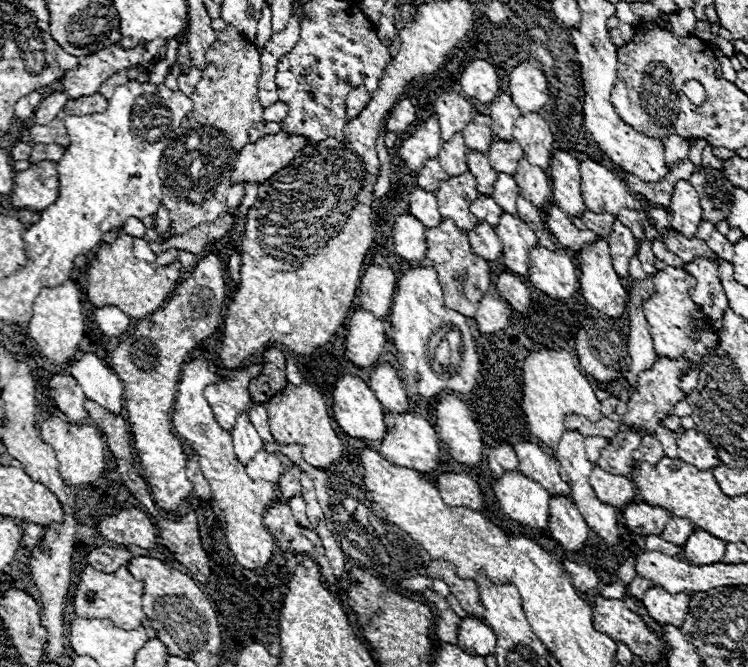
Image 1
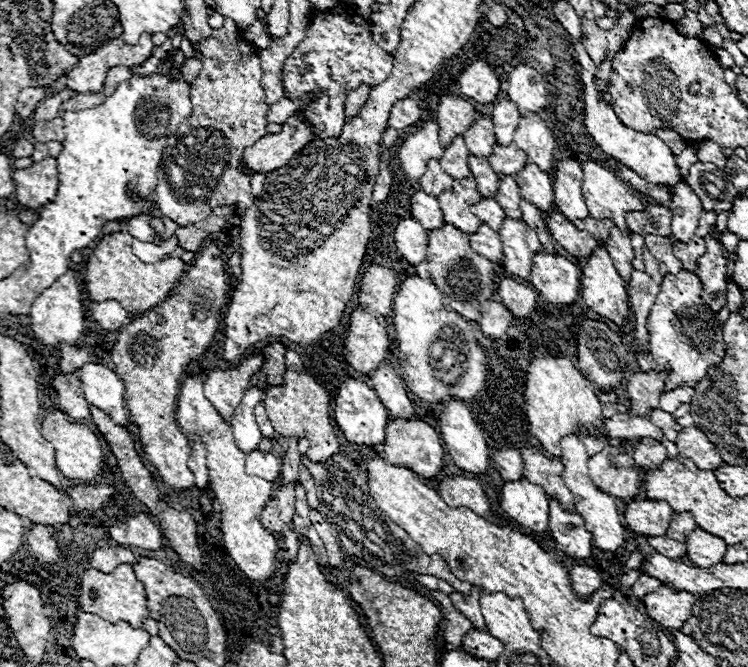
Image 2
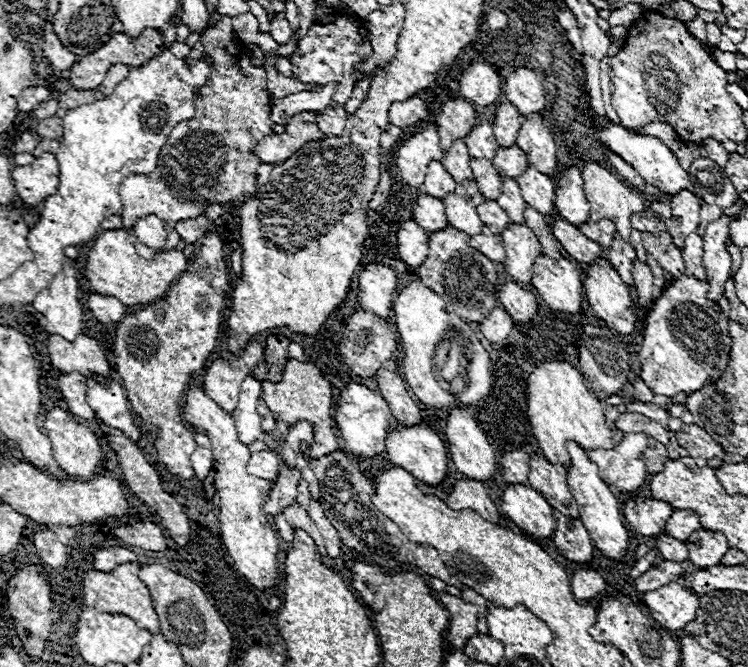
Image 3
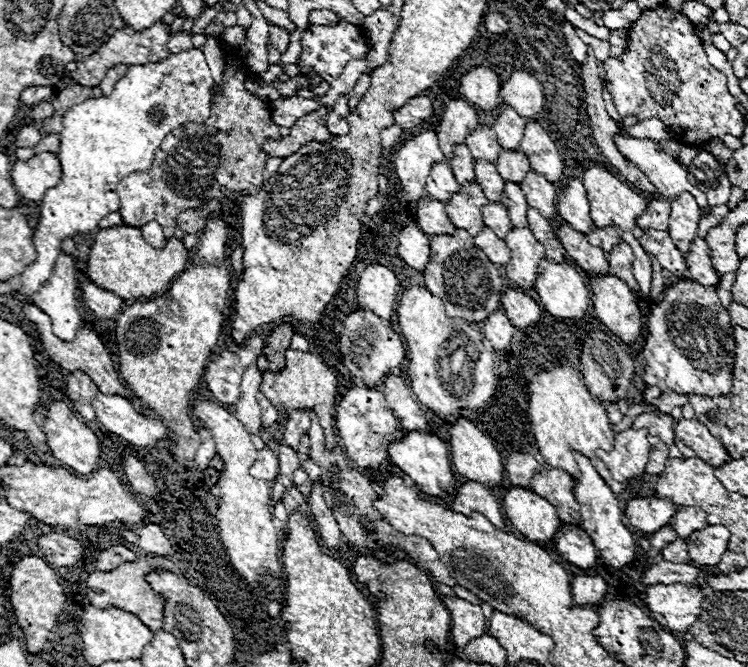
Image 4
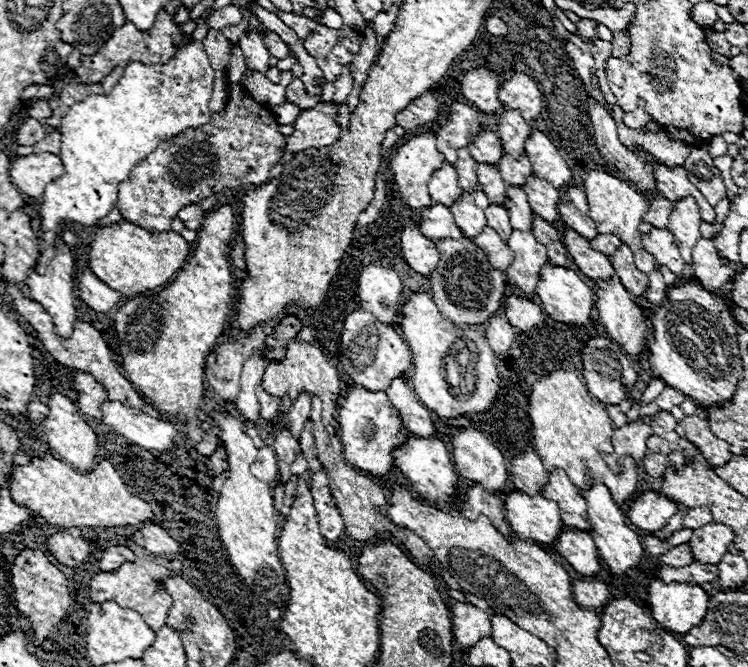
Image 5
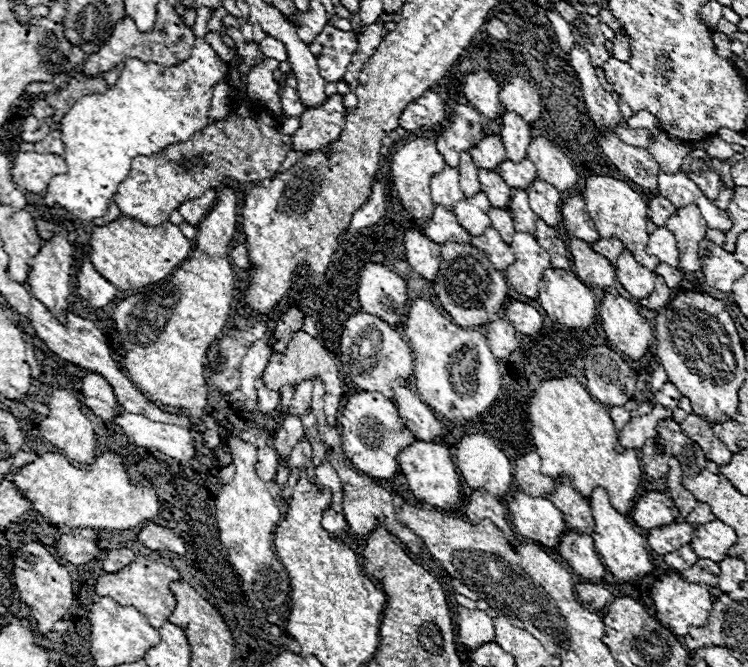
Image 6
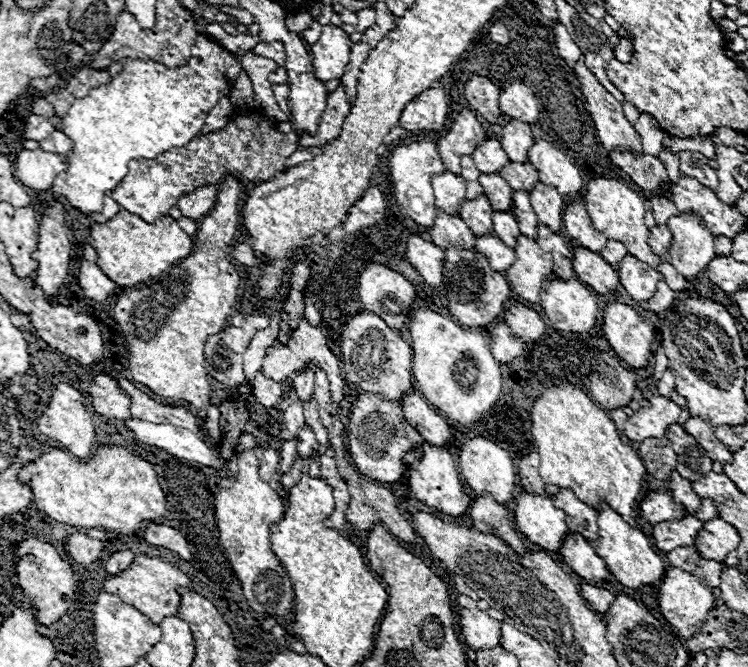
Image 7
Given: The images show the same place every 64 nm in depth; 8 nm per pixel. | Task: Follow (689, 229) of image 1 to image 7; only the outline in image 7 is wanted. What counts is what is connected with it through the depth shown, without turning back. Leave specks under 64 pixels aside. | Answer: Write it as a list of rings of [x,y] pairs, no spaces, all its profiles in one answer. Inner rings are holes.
[[[692,212],[672,216],[666,226],[672,232],[672,248],[666,254],[666,262],[670,262],[686,280],[690,280],[716,256],[714,238],[700,216]]]

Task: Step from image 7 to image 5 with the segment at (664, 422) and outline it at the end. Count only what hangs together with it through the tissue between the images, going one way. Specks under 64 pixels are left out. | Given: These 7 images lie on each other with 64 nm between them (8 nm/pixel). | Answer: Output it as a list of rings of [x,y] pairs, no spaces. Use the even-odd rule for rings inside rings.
[[[632,422],[632,424],[624,424],[622,428],[616,428],[614,440],[612,440],[614,452],[602,456],[608,468],[612,468],[616,474],[622,474],[618,460],[624,456],[630,456],[634,464],[638,466],[646,458],[646,450],[648,450],[646,438],[648,436],[652,436],[652,430],[648,428],[648,424],[640,424],[640,422]]]

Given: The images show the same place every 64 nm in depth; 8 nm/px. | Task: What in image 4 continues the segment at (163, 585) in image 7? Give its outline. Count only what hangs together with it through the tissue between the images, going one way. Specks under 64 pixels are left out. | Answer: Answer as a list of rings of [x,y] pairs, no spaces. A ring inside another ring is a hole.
[[[138,558],[136,562],[126,562],[112,572],[96,570],[86,578],[86,598],[92,606],[102,608],[102,610],[116,606],[120,610],[134,612],[142,620],[142,624],[146,624],[152,632],[158,632],[158,630],[162,630],[164,600],[160,596],[156,596],[154,590],[150,588],[150,584],[146,584],[146,580],[144,580],[144,574],[150,572],[152,568],[154,566],[150,566],[144,558]]]

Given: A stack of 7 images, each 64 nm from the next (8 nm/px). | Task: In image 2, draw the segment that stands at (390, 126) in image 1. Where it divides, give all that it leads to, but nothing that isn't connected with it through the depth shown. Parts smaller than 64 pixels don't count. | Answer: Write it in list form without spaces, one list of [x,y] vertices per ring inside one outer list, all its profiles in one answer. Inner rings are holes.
[[[404,98],[404,100],[398,100],[394,104],[390,118],[388,118],[388,128],[402,130],[406,126],[412,126],[418,120],[420,120],[420,106],[414,100]]]

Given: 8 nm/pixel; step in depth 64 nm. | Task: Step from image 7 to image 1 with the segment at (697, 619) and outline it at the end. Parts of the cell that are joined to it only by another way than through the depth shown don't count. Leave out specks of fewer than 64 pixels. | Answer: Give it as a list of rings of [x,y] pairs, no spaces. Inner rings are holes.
[[[652,586],[644,598],[642,598],[648,614],[660,622],[660,624],[674,624],[674,626],[682,626],[688,604],[690,604],[690,596],[680,592],[680,594],[670,594],[664,588]]]

